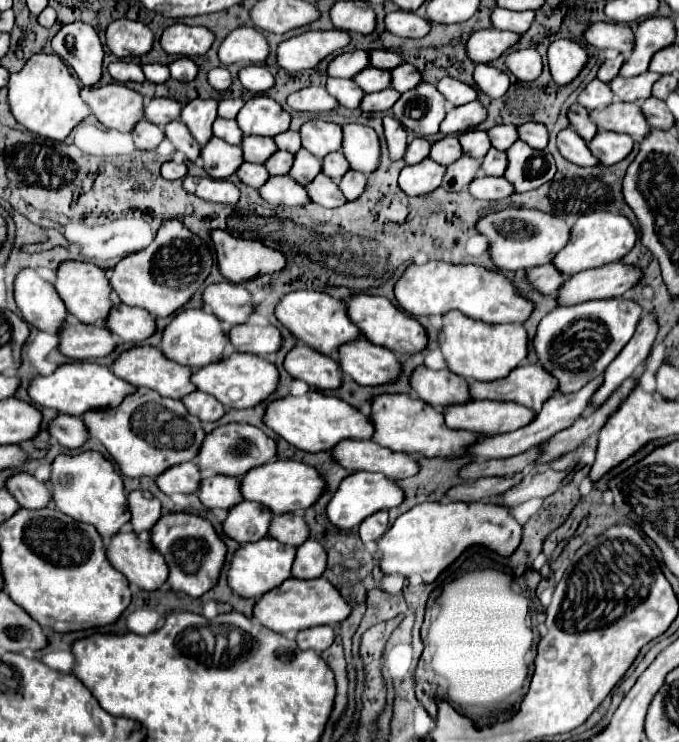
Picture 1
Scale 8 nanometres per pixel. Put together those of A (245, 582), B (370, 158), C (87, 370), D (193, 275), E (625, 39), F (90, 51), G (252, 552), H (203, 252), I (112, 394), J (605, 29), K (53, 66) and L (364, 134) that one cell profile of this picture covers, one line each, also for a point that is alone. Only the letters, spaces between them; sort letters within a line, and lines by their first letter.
A G
B L
C I
D H
E J
F
K

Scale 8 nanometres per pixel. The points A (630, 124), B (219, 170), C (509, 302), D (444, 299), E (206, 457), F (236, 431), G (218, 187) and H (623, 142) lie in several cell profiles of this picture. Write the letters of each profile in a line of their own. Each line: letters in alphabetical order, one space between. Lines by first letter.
A
B
C D
E F
G
H

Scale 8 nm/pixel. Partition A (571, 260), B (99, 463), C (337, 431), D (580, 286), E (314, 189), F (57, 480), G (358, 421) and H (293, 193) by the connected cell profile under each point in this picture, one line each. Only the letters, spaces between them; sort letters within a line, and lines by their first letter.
A
B F
C G
D
E
H

